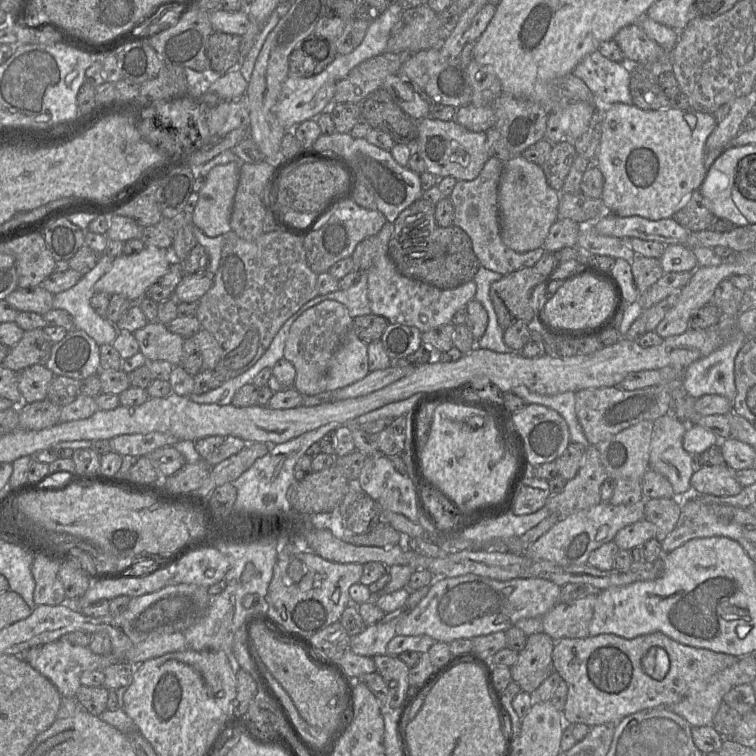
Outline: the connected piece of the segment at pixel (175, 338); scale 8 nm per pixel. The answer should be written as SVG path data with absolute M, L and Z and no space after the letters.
M148 322L133 333L147 362L167 361L172 366L181 365L184 357L184 338L172 333L167 325L160 322Z

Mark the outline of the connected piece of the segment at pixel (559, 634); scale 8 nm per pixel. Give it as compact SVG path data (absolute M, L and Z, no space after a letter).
M596 592L569 603L558 603L542 617L543 632L556 642L562 638L585 638L590 636L589 625L593 617Z

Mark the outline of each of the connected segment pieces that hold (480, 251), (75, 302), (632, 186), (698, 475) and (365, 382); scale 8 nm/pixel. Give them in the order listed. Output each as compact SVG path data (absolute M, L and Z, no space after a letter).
M489 157L482 171L474 180L457 181L448 197L453 204L453 225L467 233L472 242L474 253L480 264L488 270L507 275L526 267L533 267L546 252L543 247L518 253L507 247L500 235L498 212L498 185L504 163Z
M100 254L95 267L82 275L74 286L53 295L53 308L69 313L74 327L84 331L98 346L112 344L118 334L116 325L97 314L90 305L95 283L109 269L113 259Z
M624 103L603 106L602 135L596 156L596 165L604 176L603 210L621 217L641 216L650 220L675 216L685 199L699 190L706 178L706 142L715 127L713 114L694 109L643 110Z
M698 466L691 476L691 490L695 494L734 496L743 487L736 478L736 471L725 466Z
M409 363L409 365L405 367L390 366L383 370L371 371L363 379L332 391L331 401L356 398L370 394L409 375L413 370L414 366Z

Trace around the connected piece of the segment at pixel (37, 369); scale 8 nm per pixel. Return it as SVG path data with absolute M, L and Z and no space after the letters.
M32 365L18 373L18 388L23 403L47 398L47 389L54 374L46 365Z

